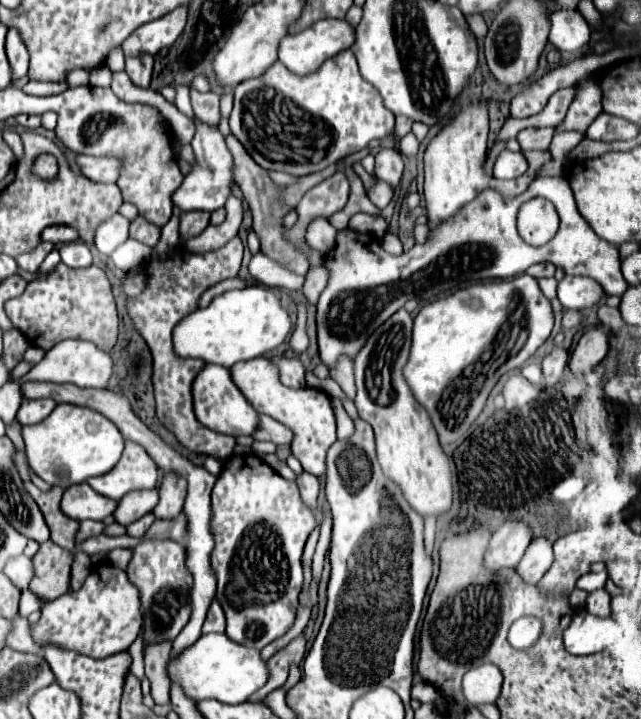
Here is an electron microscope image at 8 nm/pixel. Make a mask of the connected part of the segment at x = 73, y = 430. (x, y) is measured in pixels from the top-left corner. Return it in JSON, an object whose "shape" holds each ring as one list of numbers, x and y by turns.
{"shape":[[58,404,38,426,24,426,22,436,28,444,30,468,50,486,64,490,72,484,86,482,90,476,106,474,114,468,124,450,124,438,108,418,92,408,74,404]]}

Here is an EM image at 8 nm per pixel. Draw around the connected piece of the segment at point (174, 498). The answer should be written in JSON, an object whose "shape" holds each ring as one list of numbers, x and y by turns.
{"shape":[[162,478,158,492,160,492,160,502,154,508,156,518,160,520,176,518,182,512,182,502,186,498,186,486,182,486,178,478]]}

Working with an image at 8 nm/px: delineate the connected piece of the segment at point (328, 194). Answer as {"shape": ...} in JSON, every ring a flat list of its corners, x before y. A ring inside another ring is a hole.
{"shape":[[338,170,334,176,320,182,312,190,308,190,296,208,298,222,290,228,290,238,304,240,306,226,314,218,318,218,318,216,328,218,334,212,342,210,344,204,348,202,348,192,350,192,350,184,342,170]]}

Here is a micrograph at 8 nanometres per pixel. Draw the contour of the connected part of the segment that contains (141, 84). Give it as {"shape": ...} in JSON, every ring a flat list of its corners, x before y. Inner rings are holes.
{"shape":[[140,56,140,58,126,58,126,74,138,88,150,88,150,78,152,78,152,56]]}

